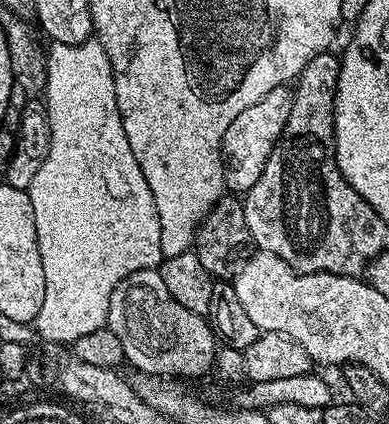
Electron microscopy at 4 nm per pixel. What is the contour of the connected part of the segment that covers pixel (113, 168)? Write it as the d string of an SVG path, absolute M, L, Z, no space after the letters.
M93 38L81 44L52 44L47 49L48 82L46 87L46 103L48 121L50 122L50 150L46 154L46 162L34 174L34 182L30 182L27 194L30 206L34 206L34 230L38 234L38 254L42 254L42 274L46 274L46 298L42 302L42 310L38 310L38 318L34 329L41 336L40 340L70 346L85 334L105 327L110 310L110 294L130 274L147 268L159 269L165 259L162 254L162 226L158 222L158 206L154 206L154 194L150 194L150 186L146 182L146 174L142 174L142 166L138 166L138 158L134 158L134 150L130 150L130 138L126 138L126 130L122 126L122 118L118 110L118 98L112 70L112 63L99 39Z

